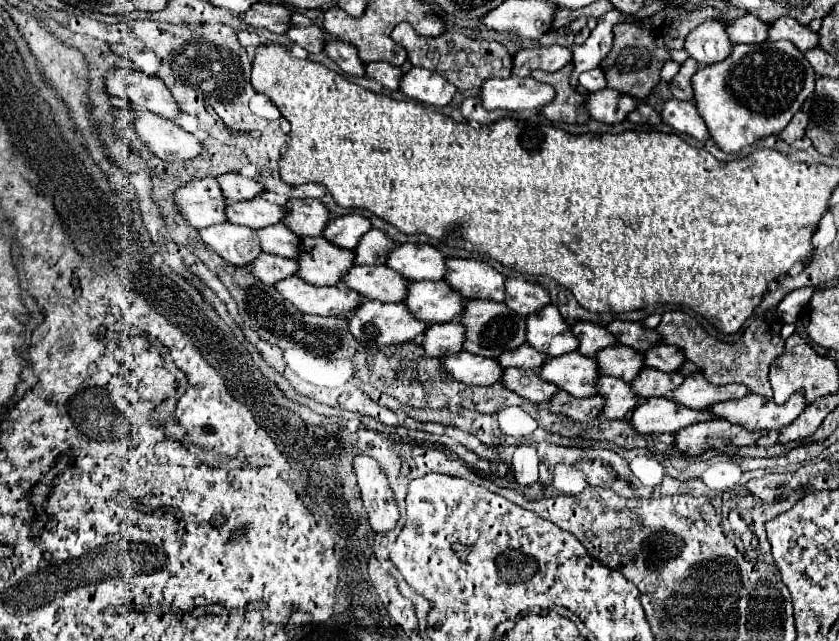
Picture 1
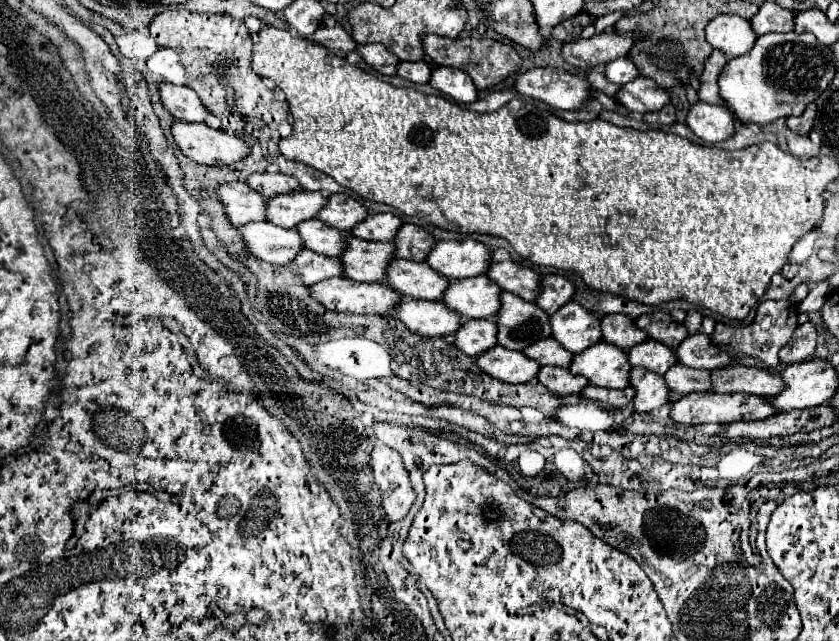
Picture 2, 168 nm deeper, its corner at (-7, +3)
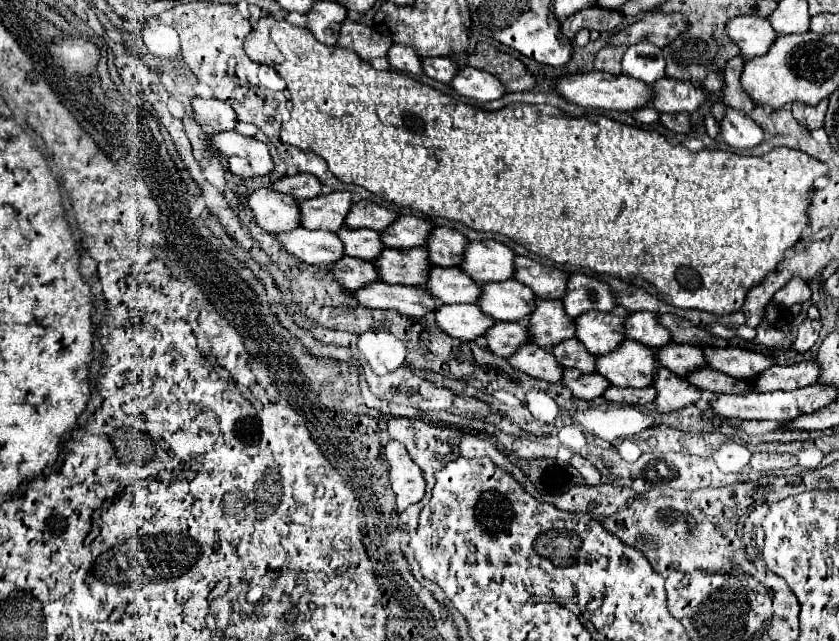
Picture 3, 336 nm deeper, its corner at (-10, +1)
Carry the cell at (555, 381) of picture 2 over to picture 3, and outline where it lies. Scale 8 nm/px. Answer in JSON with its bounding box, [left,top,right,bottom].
[563,370,609,400]

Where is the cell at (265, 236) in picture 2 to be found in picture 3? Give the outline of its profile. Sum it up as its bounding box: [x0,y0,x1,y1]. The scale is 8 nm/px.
[277,228,345,266]

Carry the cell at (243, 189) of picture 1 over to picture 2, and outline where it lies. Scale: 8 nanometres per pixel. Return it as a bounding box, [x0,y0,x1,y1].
[248,172,298,198]

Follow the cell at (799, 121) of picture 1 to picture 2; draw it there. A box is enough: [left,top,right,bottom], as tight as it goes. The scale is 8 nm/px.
[786,104,816,136]

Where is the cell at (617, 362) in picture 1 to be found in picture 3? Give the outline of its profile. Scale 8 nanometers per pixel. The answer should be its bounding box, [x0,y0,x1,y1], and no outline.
[657,344,707,376]

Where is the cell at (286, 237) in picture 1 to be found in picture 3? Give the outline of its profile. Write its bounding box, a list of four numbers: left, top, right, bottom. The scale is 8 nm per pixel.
[337,230,385,262]

